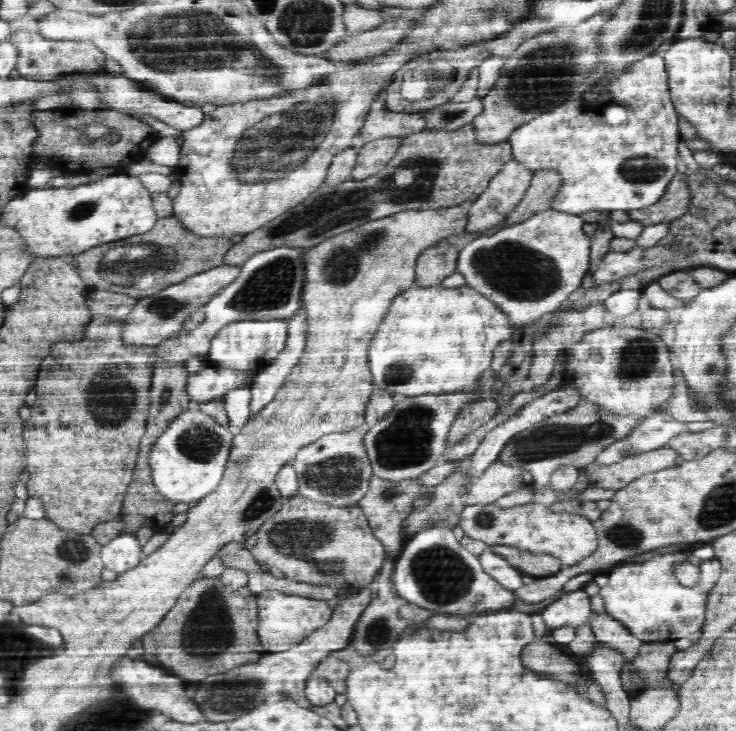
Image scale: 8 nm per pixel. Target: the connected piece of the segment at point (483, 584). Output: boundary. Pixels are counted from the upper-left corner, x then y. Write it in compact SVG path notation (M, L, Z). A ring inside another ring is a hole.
M437 524L413 536L395 559L391 574L394 594L434 612L472 614L472 612L498 611L506 604L516 603L512 591L502 588L490 578L478 555L468 552L454 537L452 530Z

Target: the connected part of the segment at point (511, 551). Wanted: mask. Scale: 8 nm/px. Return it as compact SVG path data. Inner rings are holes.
M511 544L502 546L489 545L488 550L504 558L512 568L519 570L525 577L528 574L526 580L537 577L549 577L563 568L562 561L549 552L530 552Z

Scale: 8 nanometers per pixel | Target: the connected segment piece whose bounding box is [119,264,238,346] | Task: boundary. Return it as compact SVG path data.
M218 265L214 270L204 270L198 274L192 274L172 285L160 288L160 292L146 295L146 298L137 300L131 312L124 319L124 326L119 326L119 336L122 336L122 345L126 346L154 346L160 340L174 336L180 332L180 324L188 319L188 316L199 309L203 309L206 302L228 282L232 282L238 276L238 267Z

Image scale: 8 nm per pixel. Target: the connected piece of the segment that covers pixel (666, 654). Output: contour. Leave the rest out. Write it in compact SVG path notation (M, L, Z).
M674 640L643 643L640 652L632 661L638 683L648 687L668 679L670 662L678 652Z

